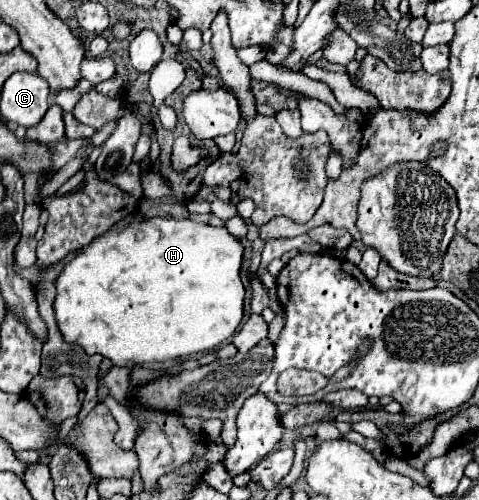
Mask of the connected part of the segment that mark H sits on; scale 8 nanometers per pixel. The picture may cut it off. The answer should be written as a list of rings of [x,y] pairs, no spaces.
[[[149,218],[131,222],[121,232],[105,232],[77,252],[59,274],[53,302],[57,326],[67,342],[77,342],[87,354],[101,354],[115,366],[165,362],[213,350],[233,336],[243,318],[245,288],[239,276],[243,252],[243,244],[225,228],[193,220]]]

